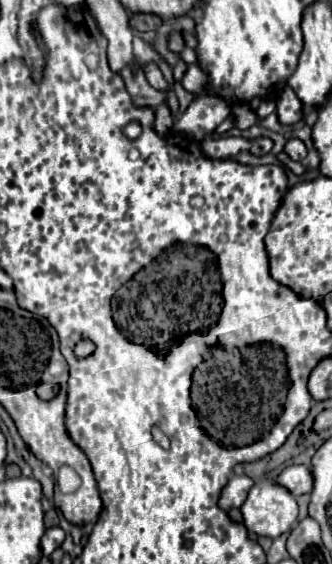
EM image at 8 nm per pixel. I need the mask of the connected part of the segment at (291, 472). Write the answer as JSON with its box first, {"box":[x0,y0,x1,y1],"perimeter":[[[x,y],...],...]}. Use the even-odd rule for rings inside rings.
{"box":[277,466,311,496],"perimeter":[[[287,466],[277,482],[285,486],[293,496],[311,494],[311,468],[309,466]]]}

